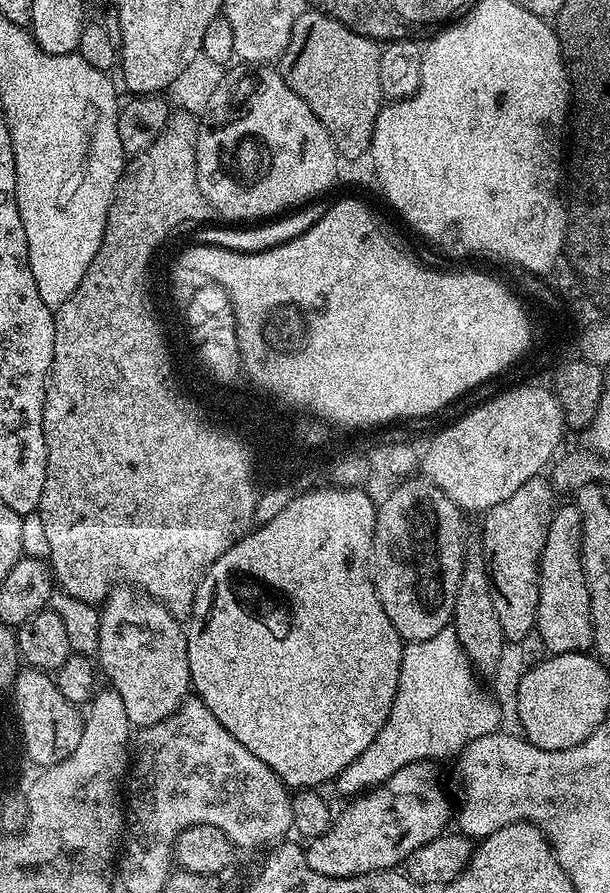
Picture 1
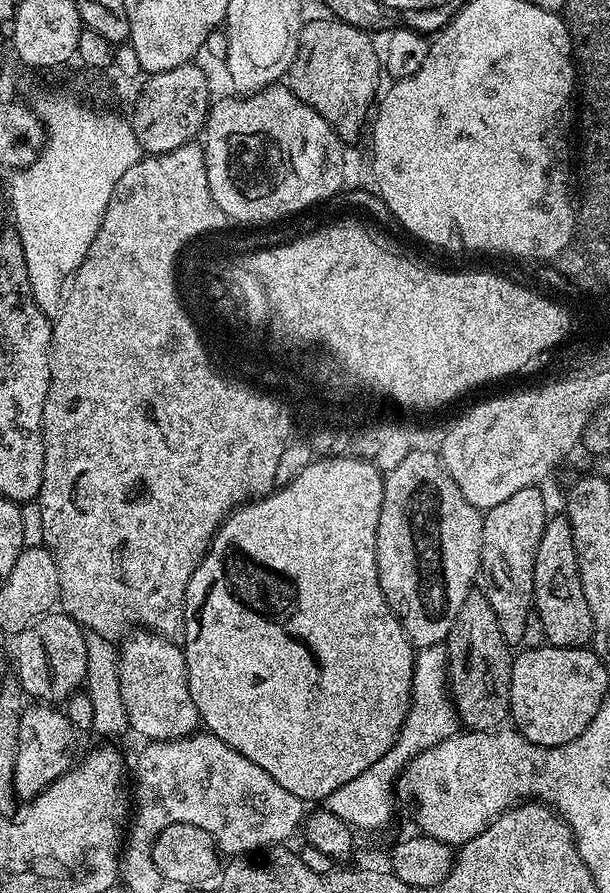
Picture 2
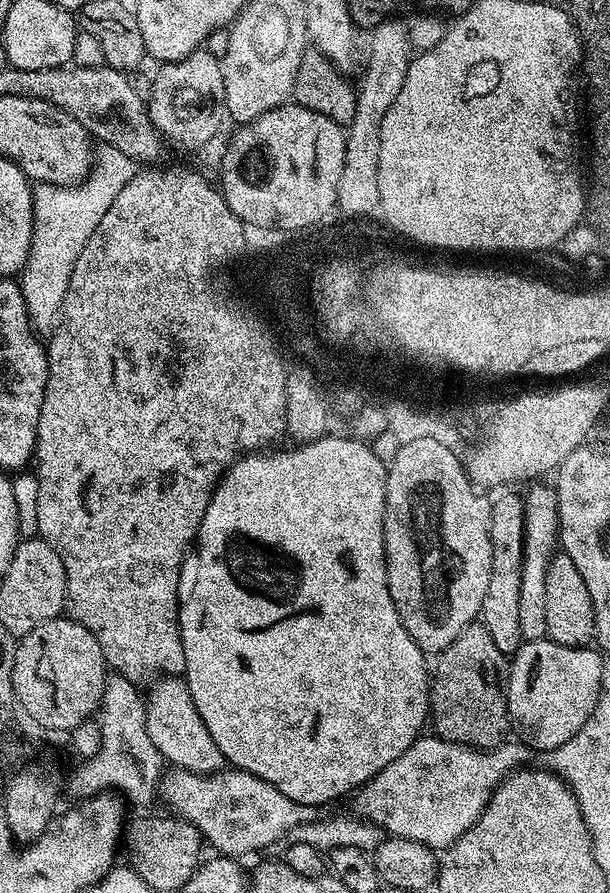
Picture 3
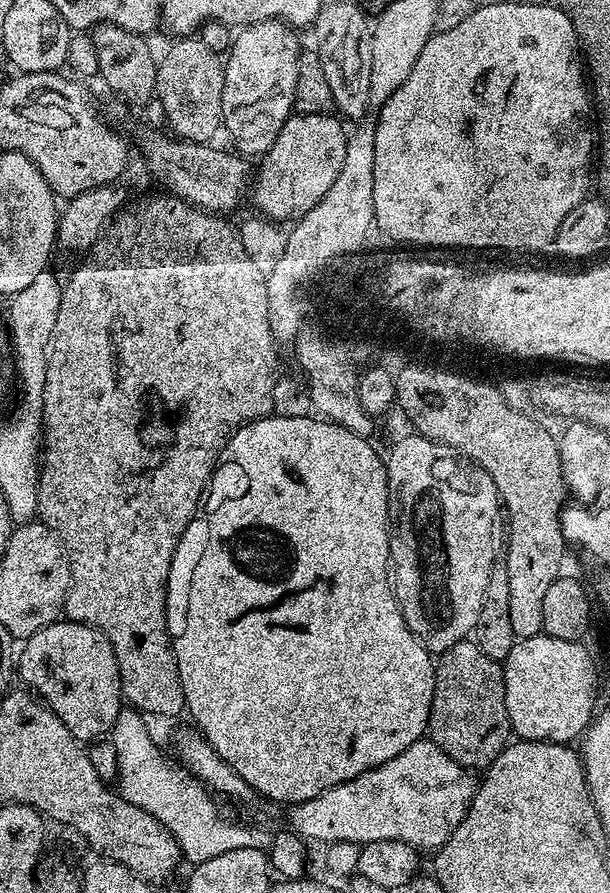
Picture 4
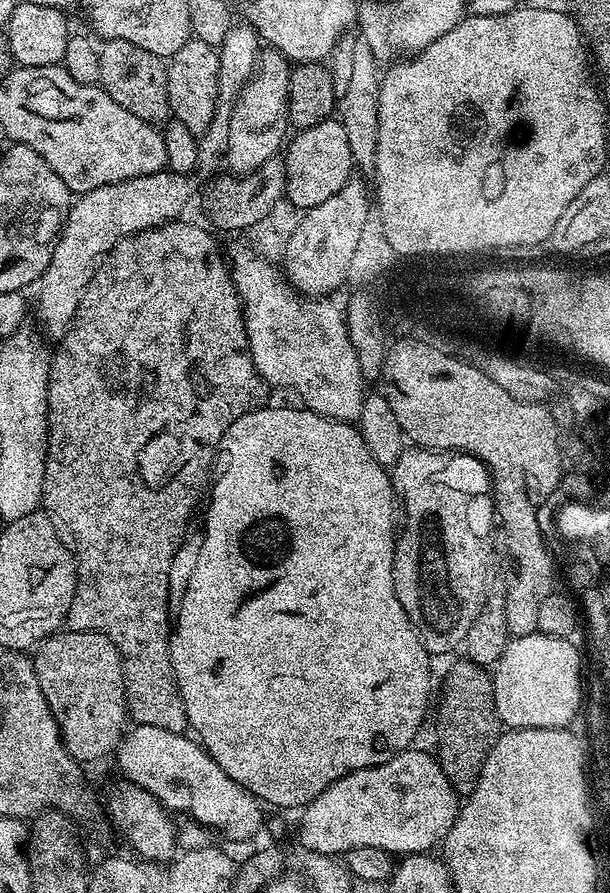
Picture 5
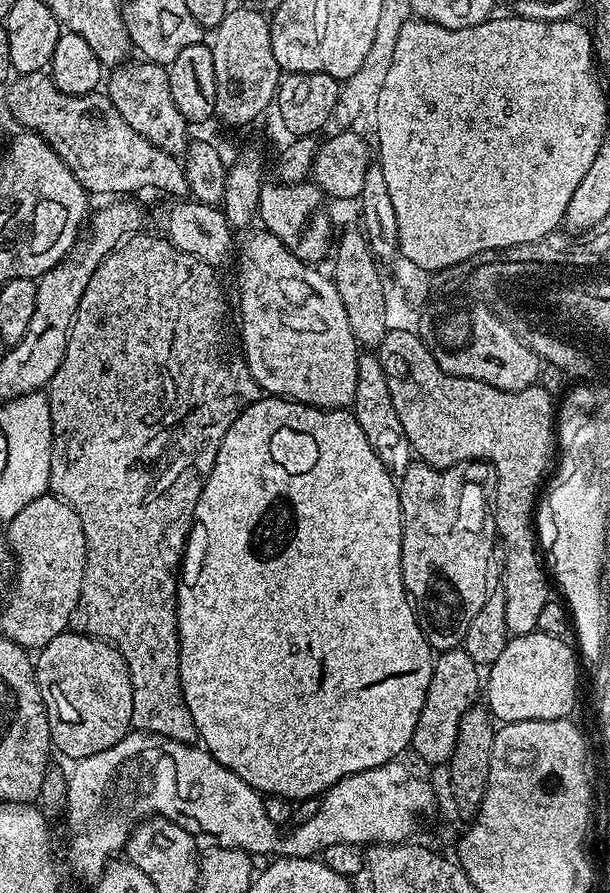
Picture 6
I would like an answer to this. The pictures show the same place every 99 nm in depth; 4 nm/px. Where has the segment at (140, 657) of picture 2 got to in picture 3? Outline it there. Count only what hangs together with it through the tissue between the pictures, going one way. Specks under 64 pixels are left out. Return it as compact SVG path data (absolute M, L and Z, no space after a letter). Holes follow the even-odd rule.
M164 676L157 679L149 690L145 697L147 736L165 761L192 773L221 771L226 764L225 758L206 729L202 716L198 714L187 684L177 677Z

